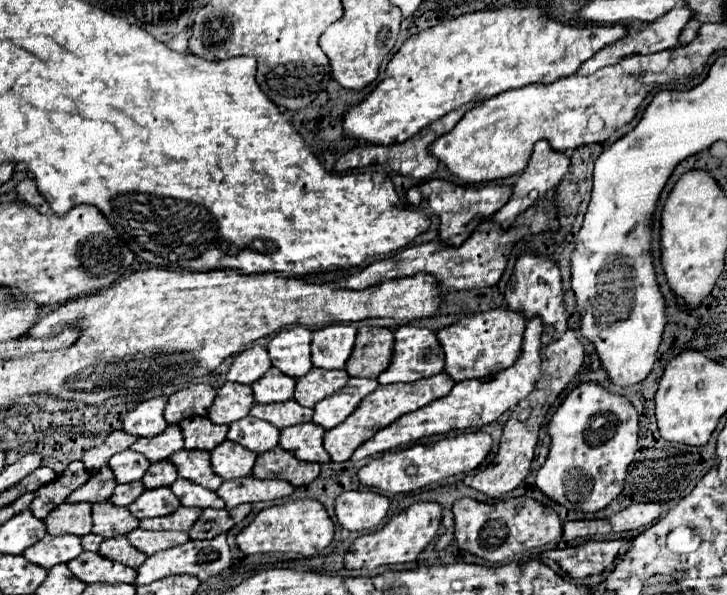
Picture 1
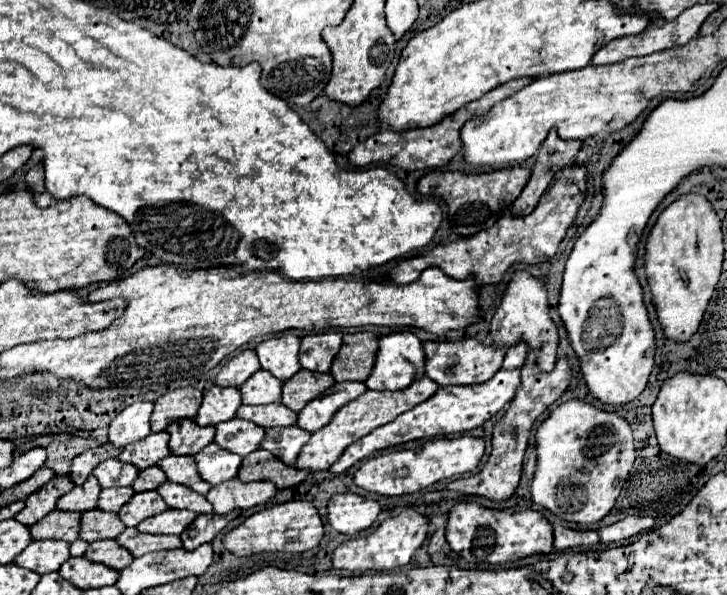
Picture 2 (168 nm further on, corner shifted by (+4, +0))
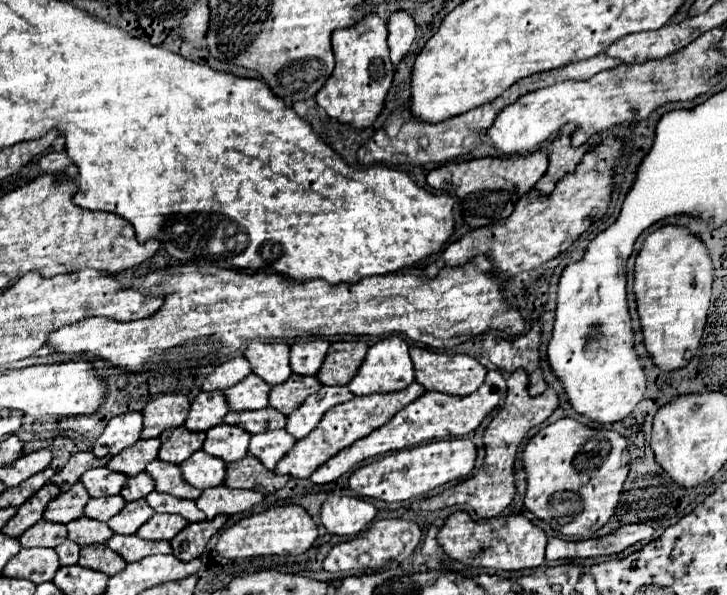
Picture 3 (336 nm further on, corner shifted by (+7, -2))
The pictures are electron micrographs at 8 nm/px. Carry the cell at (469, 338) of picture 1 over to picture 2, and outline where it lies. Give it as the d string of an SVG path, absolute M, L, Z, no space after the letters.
M460 339L460 341L426 341L424 353L426 353L426 375L436 381L438 385L474 385L488 381L504 361L504 355L508 351L508 345L486 345L478 339Z

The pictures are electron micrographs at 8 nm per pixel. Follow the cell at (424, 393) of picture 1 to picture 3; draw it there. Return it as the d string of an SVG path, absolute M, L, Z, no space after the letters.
M411 383L403 391L375 393L375 395L367 395L367 397L353 397L351 401L345 401L345 403L333 407L333 411L327 411L323 415L323 419L317 425L317 429L313 429L305 439L299 439L295 443L295 447L291 447L291 451L281 459L281 463L277 463L275 473L277 475L301 477L301 479L309 477L329 457L333 457L335 453L339 453L347 445L355 443L357 439L367 437L373 429L383 427L397 411L401 411L403 407L407 407L409 403L413 403L415 399L419 399L423 393L425 393L425 389L419 383Z

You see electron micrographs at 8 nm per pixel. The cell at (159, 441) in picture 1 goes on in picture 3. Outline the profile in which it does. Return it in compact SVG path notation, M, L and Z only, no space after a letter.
M139 439L133 447L129 447L129 451L121 451L121 455L115 455L107 463L107 469L115 473L123 473L127 477L135 477L137 473L145 471L147 463L157 459L159 445L161 445L159 439L147 439L147 441Z

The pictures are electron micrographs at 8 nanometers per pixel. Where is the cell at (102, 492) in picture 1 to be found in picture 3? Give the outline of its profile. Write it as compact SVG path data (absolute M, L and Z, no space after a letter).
M75 483L69 491L49 501L43 519L51 523L69 523L83 515L83 507L87 505L87 501L89 501L87 491L81 487L81 483Z

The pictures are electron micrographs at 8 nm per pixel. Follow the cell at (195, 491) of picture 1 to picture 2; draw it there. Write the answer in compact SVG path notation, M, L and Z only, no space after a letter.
M166 481L156 491L162 495L162 499L172 509L190 509L194 513L212 513L212 505L208 503L208 499L204 495L188 489L186 485Z

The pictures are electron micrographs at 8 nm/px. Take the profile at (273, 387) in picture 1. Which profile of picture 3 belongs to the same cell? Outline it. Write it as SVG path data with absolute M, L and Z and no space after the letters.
M251 373L241 383L225 389L223 393L231 411L257 411L269 403L269 389L271 385Z

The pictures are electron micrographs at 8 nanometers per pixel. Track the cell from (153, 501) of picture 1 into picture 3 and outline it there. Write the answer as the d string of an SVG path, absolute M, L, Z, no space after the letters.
M145 499L141 501L133 501L133 503L127 503L121 513L117 513L113 519L107 521L107 525L119 533L119 535L133 535L137 533L137 529L147 523L151 517L155 515L155 511L151 507L147 507Z

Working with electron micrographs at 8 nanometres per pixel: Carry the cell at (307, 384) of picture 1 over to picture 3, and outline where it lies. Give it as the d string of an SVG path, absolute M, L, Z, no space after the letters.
M291 375L285 383L279 383L269 391L269 407L281 411L283 415L289 415L309 395L317 393L319 387L321 387L321 383L317 383L317 377Z

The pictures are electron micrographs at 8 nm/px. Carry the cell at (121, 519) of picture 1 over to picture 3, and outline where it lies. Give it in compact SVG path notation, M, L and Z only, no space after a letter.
M79 517L71 523L67 523L67 531L69 531L67 539L77 543L79 547L107 543L109 537L113 535L113 531L107 527L107 523L93 521L93 519L87 519L87 517Z

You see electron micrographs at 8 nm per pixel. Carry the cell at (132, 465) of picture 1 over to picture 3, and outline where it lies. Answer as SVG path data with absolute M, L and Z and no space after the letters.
M107 467L89 469L81 475L81 483L87 489L89 497L107 497L107 495L119 495L123 483L127 481L125 475L117 475L115 471L109 471Z

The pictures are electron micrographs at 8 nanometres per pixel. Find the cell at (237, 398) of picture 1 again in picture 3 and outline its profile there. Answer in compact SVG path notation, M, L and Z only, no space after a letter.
M221 391L199 393L191 403L189 415L185 419L185 427L189 431L207 431L219 423L227 415L229 407L225 403L225 395Z

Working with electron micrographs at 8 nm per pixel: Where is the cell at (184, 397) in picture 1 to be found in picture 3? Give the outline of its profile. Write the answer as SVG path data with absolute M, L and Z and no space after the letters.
M161 395L143 407L141 439L159 437L165 429L181 427L189 413L189 399L185 395Z

